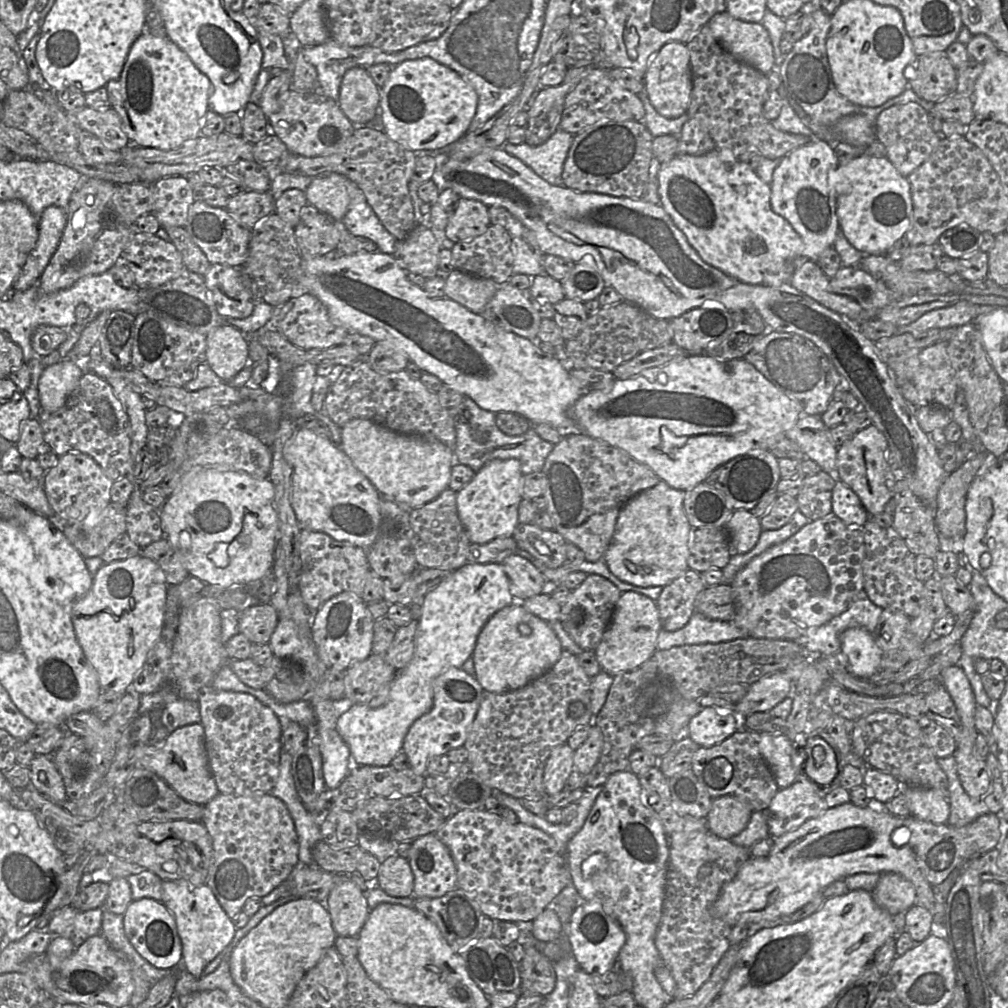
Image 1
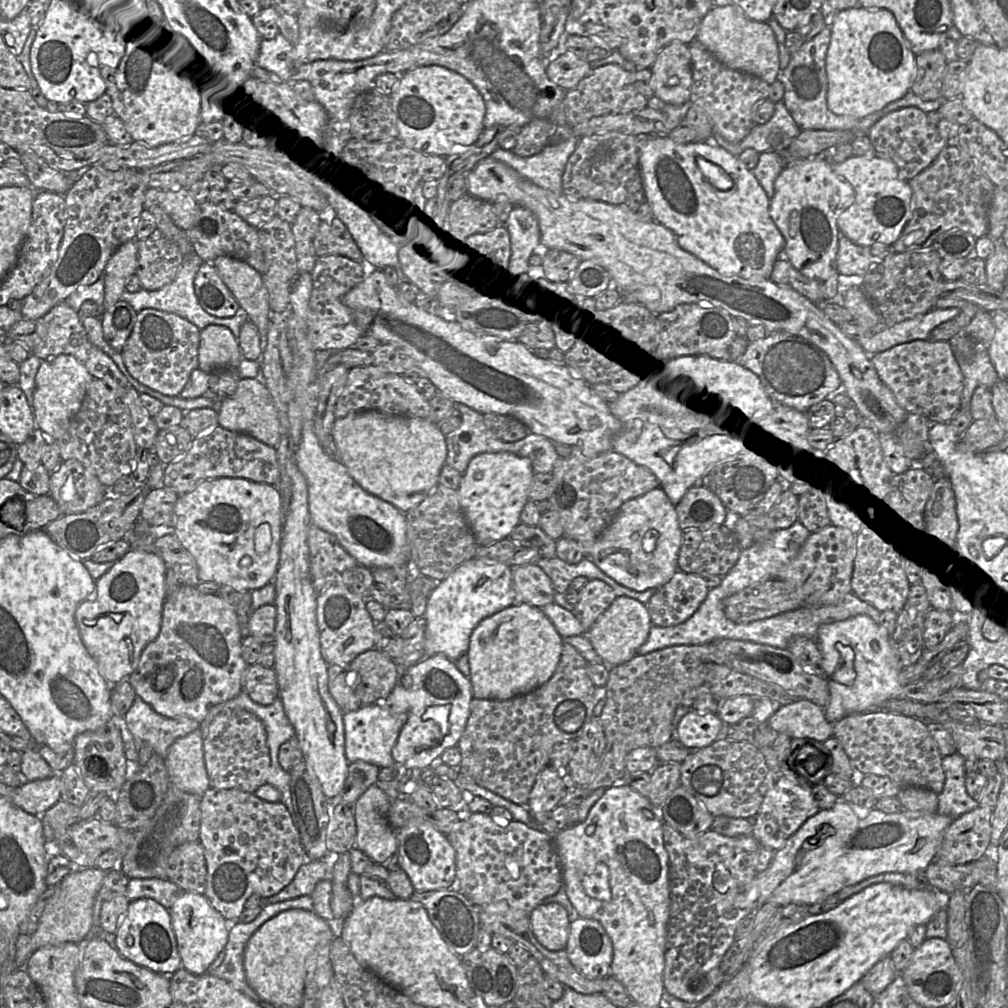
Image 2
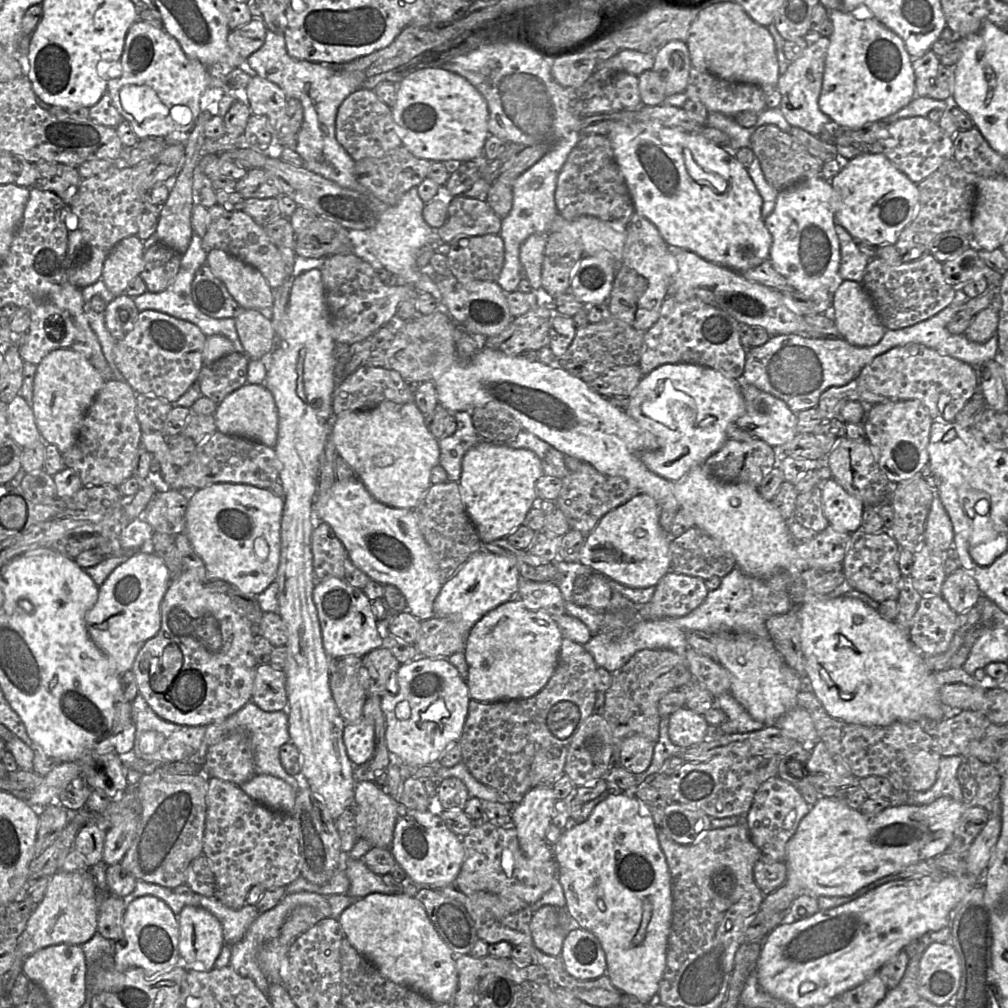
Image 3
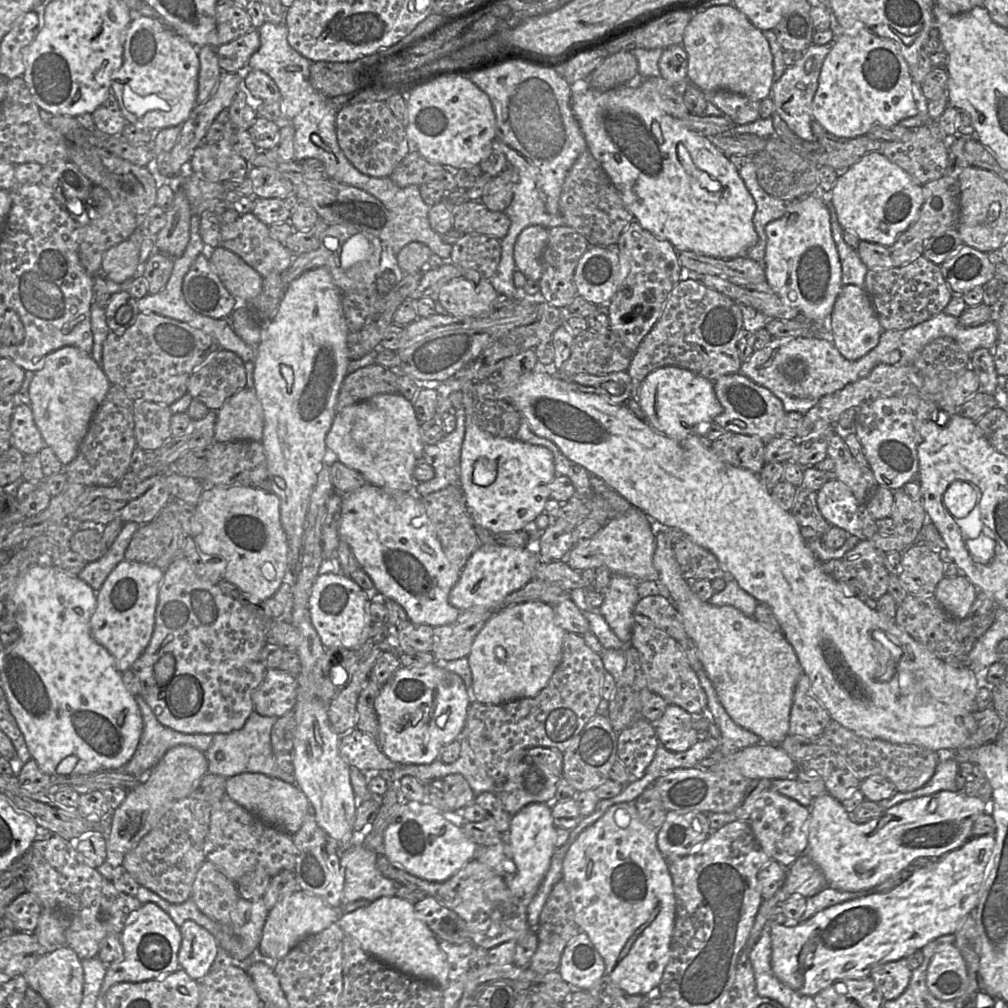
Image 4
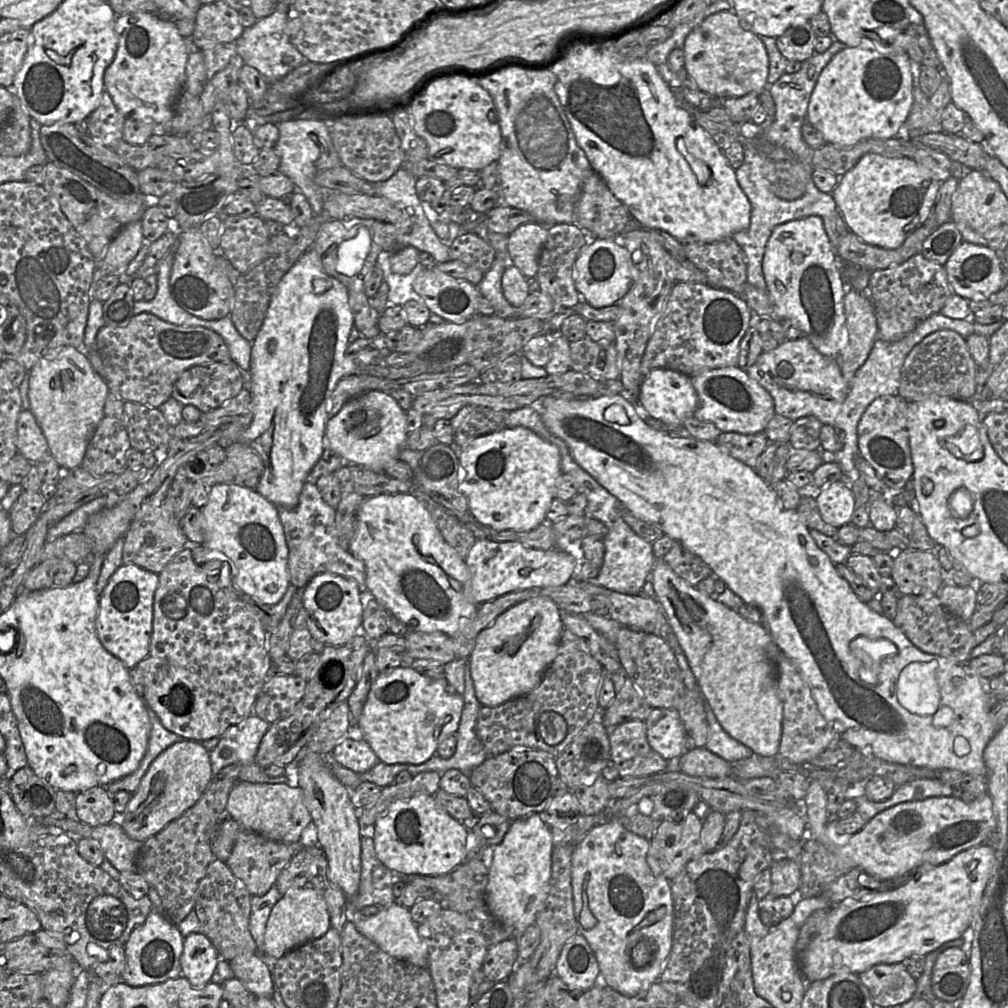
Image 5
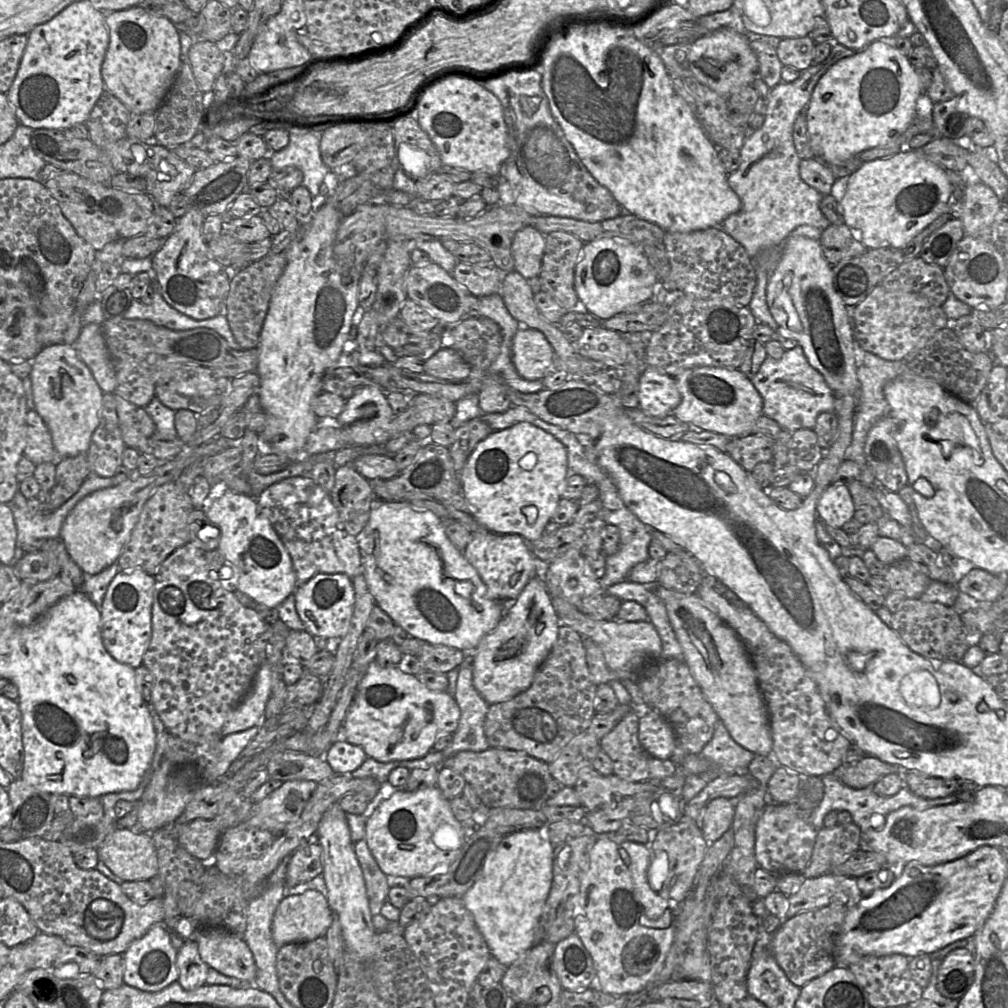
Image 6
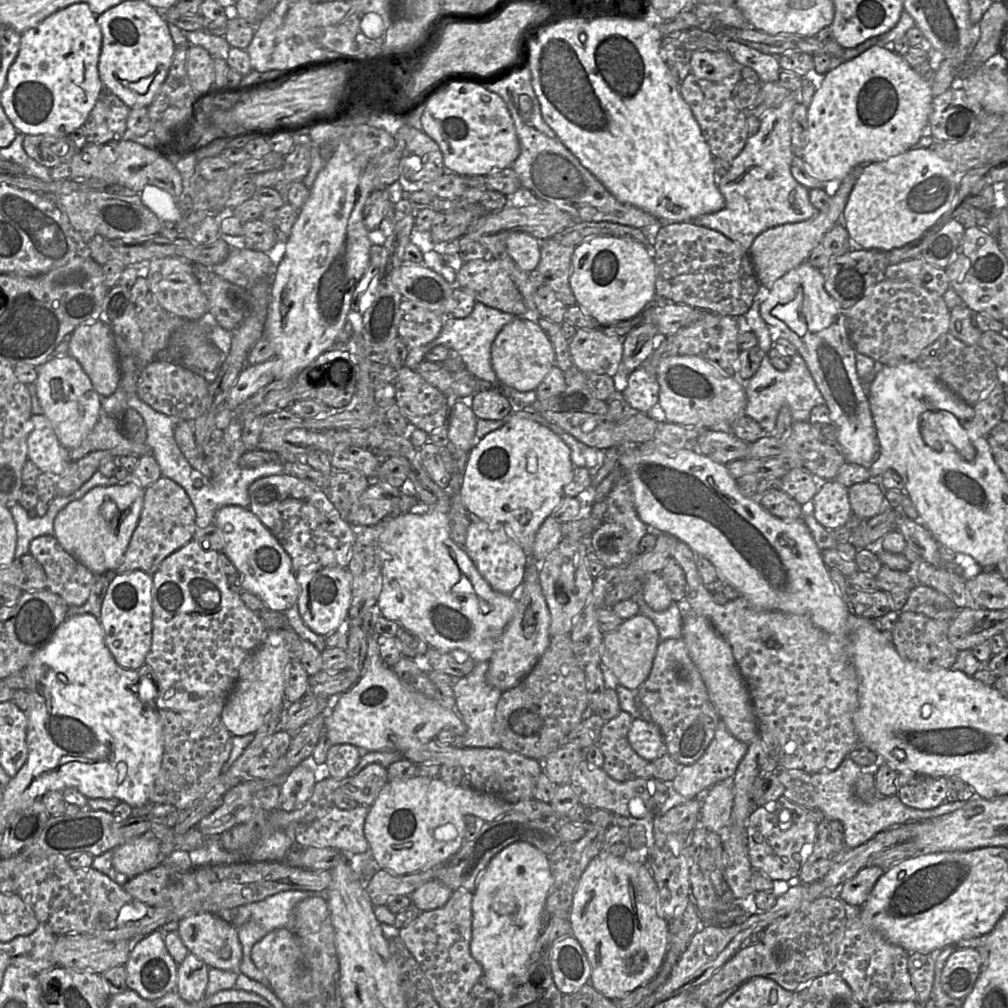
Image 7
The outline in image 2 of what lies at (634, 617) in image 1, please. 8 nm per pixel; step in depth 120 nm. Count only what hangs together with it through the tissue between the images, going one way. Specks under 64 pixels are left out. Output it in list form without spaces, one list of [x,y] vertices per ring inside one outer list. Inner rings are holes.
[[[617,596],[586,632],[586,636],[601,657],[602,663],[614,667],[637,655],[637,650],[646,641],[651,626],[646,604],[627,596]]]

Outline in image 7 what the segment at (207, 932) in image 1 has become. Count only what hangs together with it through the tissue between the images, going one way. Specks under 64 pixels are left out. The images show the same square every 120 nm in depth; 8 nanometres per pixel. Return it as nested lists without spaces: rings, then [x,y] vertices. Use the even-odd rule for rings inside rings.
[[[190,952],[178,965],[176,992],[184,1001],[196,1003],[205,996],[209,968],[206,963]]]

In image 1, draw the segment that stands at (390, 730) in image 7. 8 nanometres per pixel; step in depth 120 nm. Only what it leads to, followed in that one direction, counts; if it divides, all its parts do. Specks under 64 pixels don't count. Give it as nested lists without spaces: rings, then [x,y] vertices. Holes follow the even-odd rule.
[[[449,668],[433,682],[433,706],[419,717],[405,736],[402,751],[409,758],[412,770],[426,776],[427,764],[435,756],[447,755],[455,748],[464,746],[479,709],[483,688],[475,677],[461,668]]]

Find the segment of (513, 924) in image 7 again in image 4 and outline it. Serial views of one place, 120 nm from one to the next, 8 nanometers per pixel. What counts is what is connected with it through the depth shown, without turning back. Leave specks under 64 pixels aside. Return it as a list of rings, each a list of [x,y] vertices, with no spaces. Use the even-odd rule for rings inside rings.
[[[532,803],[511,817],[508,833],[501,833],[505,835],[505,842],[510,846],[512,860],[517,868],[514,875],[506,875],[503,880],[525,906],[528,906],[536,895],[549,869],[555,851],[555,829],[550,804]]]

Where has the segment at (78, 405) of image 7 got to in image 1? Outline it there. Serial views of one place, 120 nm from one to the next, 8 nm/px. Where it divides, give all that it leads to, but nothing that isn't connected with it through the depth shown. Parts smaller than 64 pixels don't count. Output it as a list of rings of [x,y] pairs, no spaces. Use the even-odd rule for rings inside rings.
[[[69,359],[45,367],[38,384],[41,409],[54,412],[61,408],[78,386],[83,374],[83,366]]]

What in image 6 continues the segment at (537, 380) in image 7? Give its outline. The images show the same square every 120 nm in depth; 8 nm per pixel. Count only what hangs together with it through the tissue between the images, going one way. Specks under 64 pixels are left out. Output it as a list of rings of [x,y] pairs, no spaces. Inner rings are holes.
[[[521,324],[520,327],[512,343],[513,365],[520,377],[542,380],[555,358],[555,352],[542,332]]]

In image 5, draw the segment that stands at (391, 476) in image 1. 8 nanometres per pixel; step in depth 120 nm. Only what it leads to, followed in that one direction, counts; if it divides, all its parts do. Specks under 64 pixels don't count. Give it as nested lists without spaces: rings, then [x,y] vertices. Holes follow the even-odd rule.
[[[369,390],[349,400],[337,414],[329,418],[325,429],[326,445],[350,464],[365,467],[376,473],[385,473],[391,462],[399,460],[398,454],[405,447],[406,422],[406,411],[389,393]]]

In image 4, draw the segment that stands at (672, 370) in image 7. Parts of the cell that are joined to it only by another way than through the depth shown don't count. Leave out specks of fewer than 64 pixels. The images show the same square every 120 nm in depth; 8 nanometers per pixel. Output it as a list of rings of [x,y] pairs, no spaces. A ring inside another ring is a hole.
[[[741,372],[723,375],[713,382],[717,399],[723,407],[714,422],[729,432],[757,436],[765,442],[777,437],[777,424],[786,411],[781,400],[766,387],[754,382]]]

